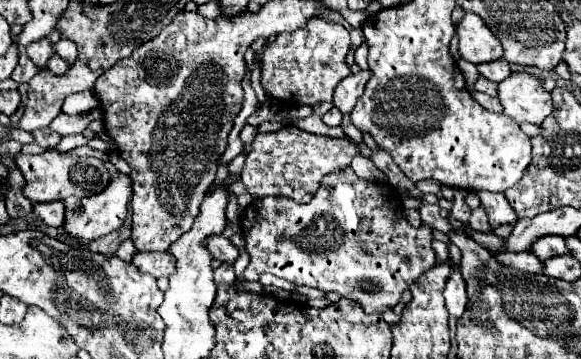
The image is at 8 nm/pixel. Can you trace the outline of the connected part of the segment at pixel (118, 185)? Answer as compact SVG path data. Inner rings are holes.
M115 173L107 185L105 191L93 195L93 197L85 197L85 199L77 199L77 197L69 197L65 199L65 225L63 229L67 233L71 233L73 237L77 239L83 239L83 241L93 241L97 237L103 237L115 229L119 229L125 221L125 215L127 215L127 203L131 201L133 197L133 191L131 191L131 177L125 175L125 173Z

